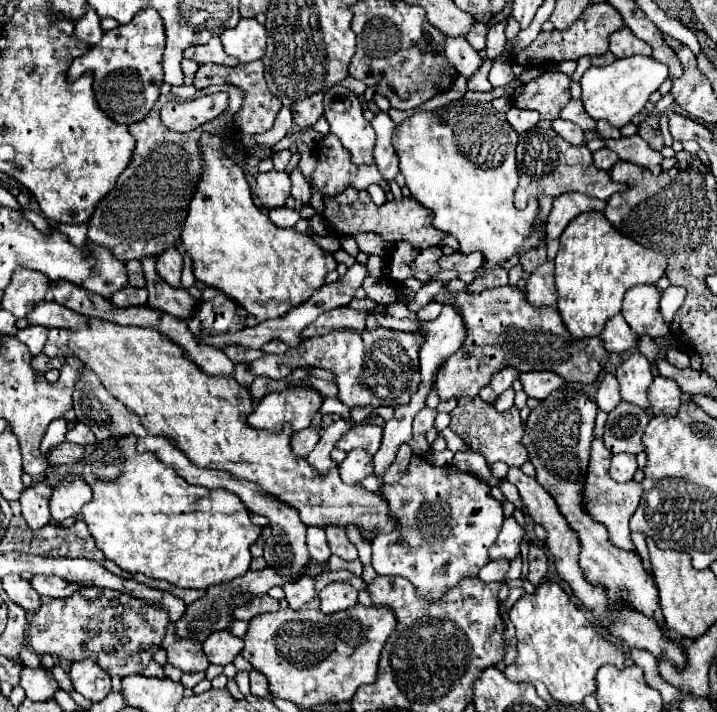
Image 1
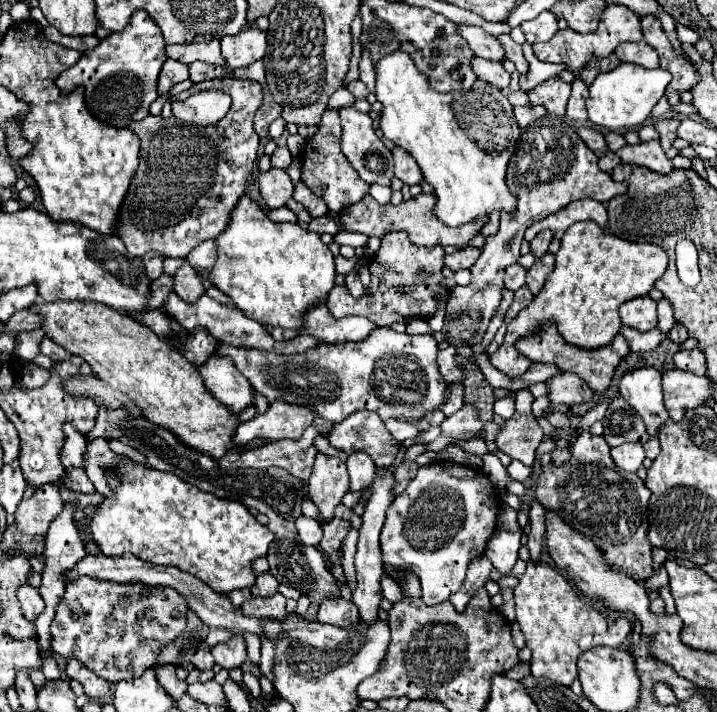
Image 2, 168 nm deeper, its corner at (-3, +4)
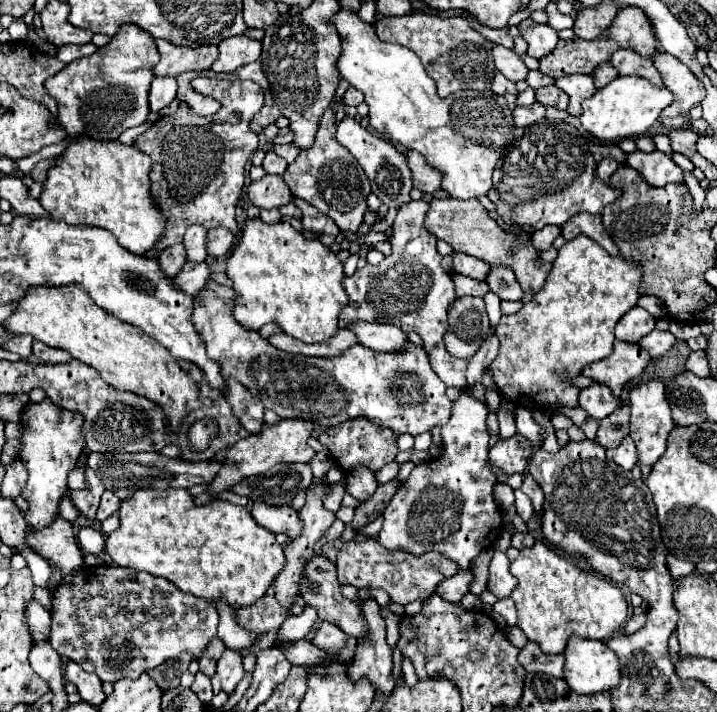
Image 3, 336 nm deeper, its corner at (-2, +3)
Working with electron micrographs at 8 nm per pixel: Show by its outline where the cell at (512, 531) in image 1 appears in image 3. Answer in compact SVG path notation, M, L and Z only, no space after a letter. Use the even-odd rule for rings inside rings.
M495 549L491 565L489 565L489 583L487 583L487 587L489 587L489 591L493 591L497 595L497 599L509 597L513 587L517 585L517 579L509 573L509 565L511 565L511 561L507 559L505 551Z

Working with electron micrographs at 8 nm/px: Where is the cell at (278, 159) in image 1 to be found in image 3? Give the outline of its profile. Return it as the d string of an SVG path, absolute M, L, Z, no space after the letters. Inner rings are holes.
M269 151L265 155L265 161L263 161L263 169L267 173L273 173L273 175L283 175L285 169L287 169L287 163L283 157L279 157L275 151Z

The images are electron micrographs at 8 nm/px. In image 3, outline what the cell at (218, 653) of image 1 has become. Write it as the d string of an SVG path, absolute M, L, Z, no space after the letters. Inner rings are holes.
M225 649L221 659L217 661L217 675L221 677L221 687L227 695L233 693L235 685L243 677L243 657L235 649Z

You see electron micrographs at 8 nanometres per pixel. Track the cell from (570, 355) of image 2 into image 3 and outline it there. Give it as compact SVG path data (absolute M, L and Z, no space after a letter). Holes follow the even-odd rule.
M615 341L615 349L609 357L583 367L581 373L595 383L607 385L611 393L619 397L623 385L629 379L641 375L647 363L649 363L649 353L645 353L645 349L641 349L637 343Z

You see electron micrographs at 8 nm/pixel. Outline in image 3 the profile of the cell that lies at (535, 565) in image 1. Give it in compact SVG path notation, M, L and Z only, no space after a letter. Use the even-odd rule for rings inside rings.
M527 475L527 477L523 477L521 491L531 499L531 503L533 503L533 507L535 507L533 517L537 517L537 513L539 513L541 507L543 507L543 491L541 491L541 487L537 485L537 481L533 481L533 479Z

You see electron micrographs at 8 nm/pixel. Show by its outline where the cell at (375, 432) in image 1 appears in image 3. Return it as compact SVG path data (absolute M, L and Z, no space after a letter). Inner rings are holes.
M361 417L361 419L353 419L353 421L345 421L341 425L335 425L333 429L325 429L321 431L321 435L317 437L333 455L333 459L345 469L351 471L357 465L365 465L371 471L379 471L383 469L387 463L391 463L395 459L395 455L399 453L397 449L397 437L391 429L385 429L381 425L371 423L369 419Z

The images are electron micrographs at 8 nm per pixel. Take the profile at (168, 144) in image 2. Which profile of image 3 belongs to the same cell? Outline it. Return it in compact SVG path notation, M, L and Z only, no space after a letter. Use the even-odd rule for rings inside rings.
M197 77L191 83L199 93L221 103L215 117L197 117L187 105L179 105L173 115L157 119L145 133L135 139L135 147L153 159L149 173L151 199L165 217L165 231L147 257L155 257L161 249L181 243L187 227L203 225L207 231L225 227L233 235L239 233L235 207L245 183L245 167L259 147L257 135L249 129L251 119L263 107L263 91L255 81L225 81Z

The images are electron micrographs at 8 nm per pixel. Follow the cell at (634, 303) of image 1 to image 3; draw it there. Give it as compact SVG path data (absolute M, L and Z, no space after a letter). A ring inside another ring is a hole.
M633 307L619 319L615 327L615 337L619 341L637 343L653 329L655 329L655 317L649 315L649 311L645 311L643 307Z

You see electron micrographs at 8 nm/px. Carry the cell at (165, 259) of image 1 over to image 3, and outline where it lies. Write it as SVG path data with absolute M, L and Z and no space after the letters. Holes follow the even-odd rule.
M209 279L207 285L193 297L193 301L195 309L191 321L195 325L195 331L203 337L207 345L209 359L219 363L223 377L233 377L239 383L243 383L267 409L275 411L279 417L309 419L321 427L333 427L355 417L367 417L369 421L389 427L395 433L411 433L411 435L425 433L435 425L445 425L445 421L449 421L451 417L453 403L445 395L447 387L433 371L429 355L421 345L407 341L401 351L391 353L377 353L365 349L363 345L353 345L335 357L319 357L319 359L289 355L269 345L261 335L257 335L257 331L241 329L241 325L235 321L231 313L233 309L231 287L223 287L213 279Z

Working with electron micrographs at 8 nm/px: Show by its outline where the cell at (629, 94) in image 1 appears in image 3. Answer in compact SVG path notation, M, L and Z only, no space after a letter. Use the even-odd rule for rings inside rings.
M619 75L609 85L597 89L597 93L583 101L581 125L601 141L621 141L635 139L647 133L647 129L659 119L661 111L673 101L673 93L663 85L657 87L643 77Z

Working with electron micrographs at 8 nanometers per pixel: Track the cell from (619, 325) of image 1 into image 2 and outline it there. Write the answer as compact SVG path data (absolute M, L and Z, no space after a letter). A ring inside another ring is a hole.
M620 328L620 334L628 340L632 352L656 350L656 348L666 340L666 334L660 332L658 328L648 330L648 332L638 332L638 330L634 330L634 328Z

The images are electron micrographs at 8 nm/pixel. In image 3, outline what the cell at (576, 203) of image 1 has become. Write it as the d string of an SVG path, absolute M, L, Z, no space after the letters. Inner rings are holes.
M579 213L577 217L571 217L563 227L561 227L561 235L569 241L573 237L577 237L579 233L591 237L593 241L597 241L603 249L607 249L607 253L611 255L619 255L617 245L613 243L613 239L605 233L605 227L601 223L601 215L591 215L591 213Z

